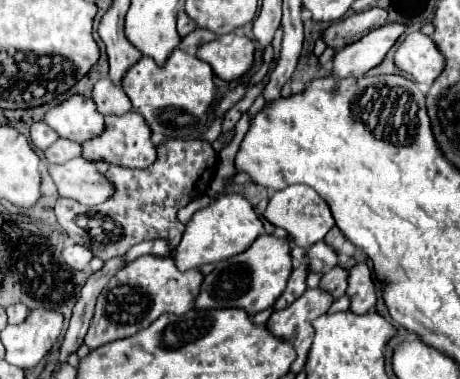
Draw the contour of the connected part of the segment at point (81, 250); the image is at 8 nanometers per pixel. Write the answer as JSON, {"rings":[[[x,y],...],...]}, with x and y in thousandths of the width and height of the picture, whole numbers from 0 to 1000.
{"rings":[[[148,646],[148,652],[139,652],[135,678],[139,678],[139,689],[143,689],[157,710],[187,710],[204,673],[200,673],[200,662],[196,662],[191,652],[183,652],[183,646]]]}

